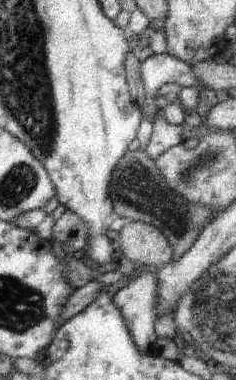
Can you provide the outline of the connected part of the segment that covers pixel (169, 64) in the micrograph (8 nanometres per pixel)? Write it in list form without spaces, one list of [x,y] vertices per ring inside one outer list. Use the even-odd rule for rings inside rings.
[[[152,54],[139,63],[139,71],[145,92],[141,112],[148,115],[151,121],[157,112],[153,100],[161,85],[176,83],[181,88],[198,90],[202,87],[201,84],[198,85],[198,79],[194,76],[191,66],[169,54]]]

